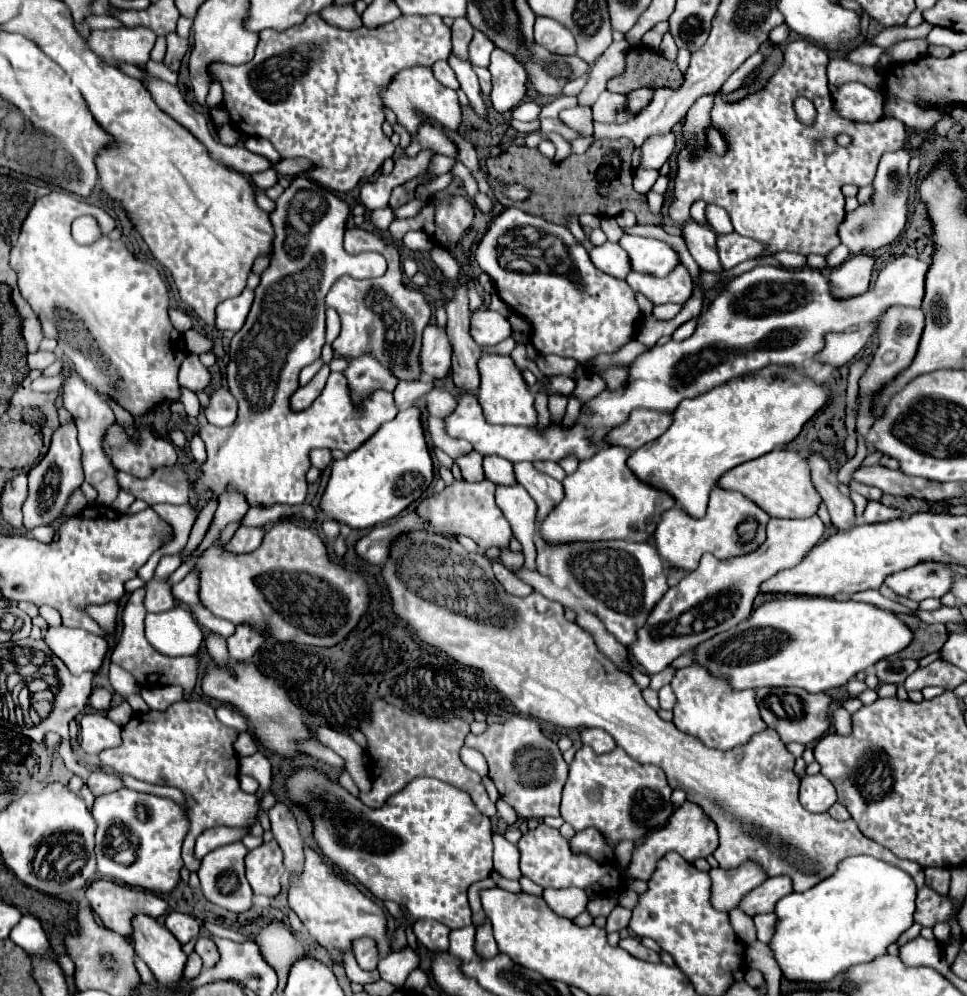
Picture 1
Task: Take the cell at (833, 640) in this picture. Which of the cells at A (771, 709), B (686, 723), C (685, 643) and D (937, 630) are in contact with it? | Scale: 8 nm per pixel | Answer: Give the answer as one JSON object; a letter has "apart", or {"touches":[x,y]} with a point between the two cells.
{"A":{"touches":[790,686]},"B":{"touches":[724,676]},"C":{"touches":[724,631]},"D":{"touches":[910,629]}}

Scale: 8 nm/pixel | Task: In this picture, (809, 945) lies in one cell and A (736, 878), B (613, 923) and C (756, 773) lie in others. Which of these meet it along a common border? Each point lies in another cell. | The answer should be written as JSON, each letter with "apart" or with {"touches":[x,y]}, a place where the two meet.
{"A":"apart","B":"apart","C":{"touches":[840,862]}}

